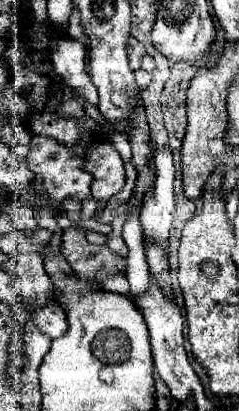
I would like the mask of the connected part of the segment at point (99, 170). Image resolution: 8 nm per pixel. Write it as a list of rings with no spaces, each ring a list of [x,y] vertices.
[[[107,140],[89,144],[89,152],[85,152],[85,168],[93,176],[91,196],[97,202],[111,200],[125,184],[123,160]]]

